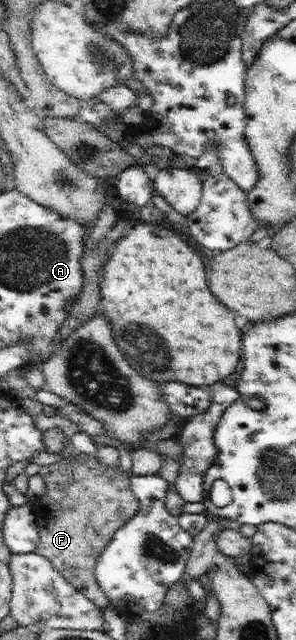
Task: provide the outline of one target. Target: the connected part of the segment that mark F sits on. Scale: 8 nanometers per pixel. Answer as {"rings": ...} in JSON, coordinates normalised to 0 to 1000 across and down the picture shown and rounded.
{"rings":[[[257,709],[236,720],[149,727],[128,741],[149,748],[155,767],[115,780],[111,791],[132,820],[122,864],[145,867],[264,923],[301,933],[338,952],[365,950],[368,936],[331,914],[321,889],[341,864],[399,830],[473,795],[466,778],[443,766],[443,744],[395,730],[365,730],[297,709]]]}

